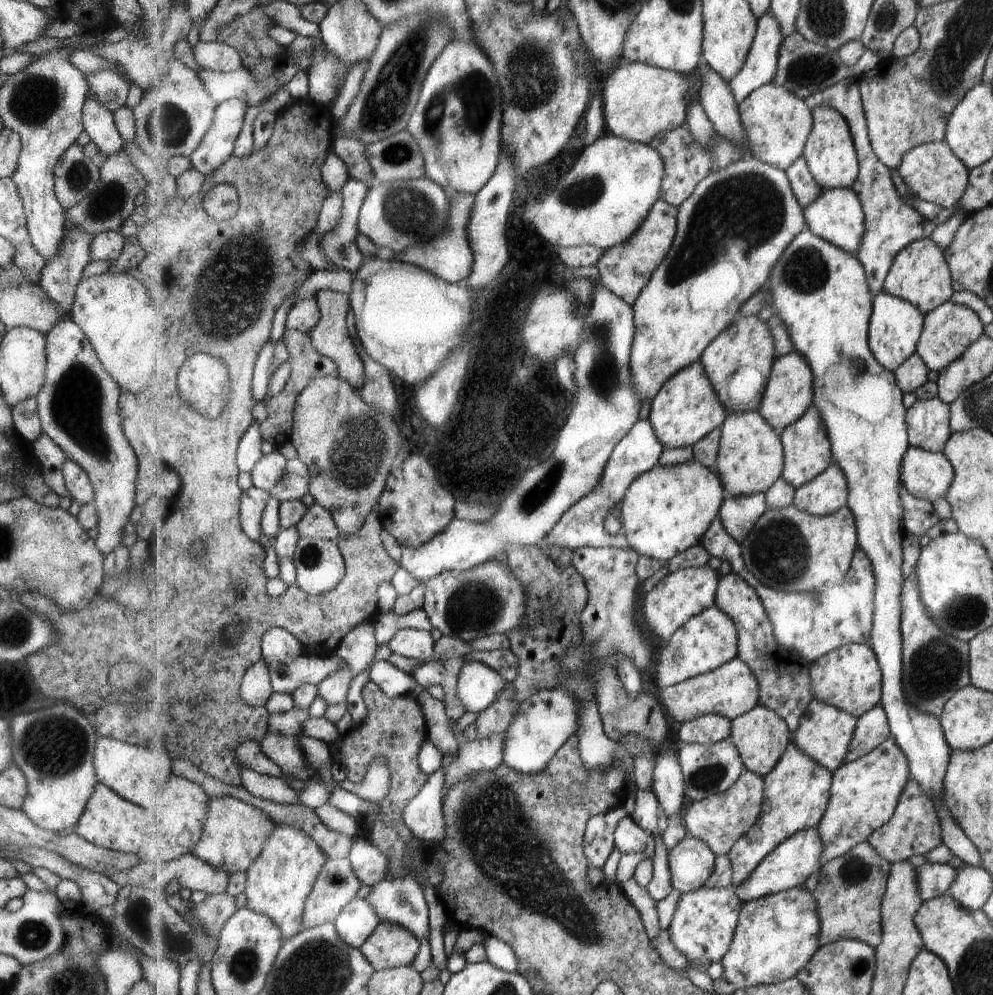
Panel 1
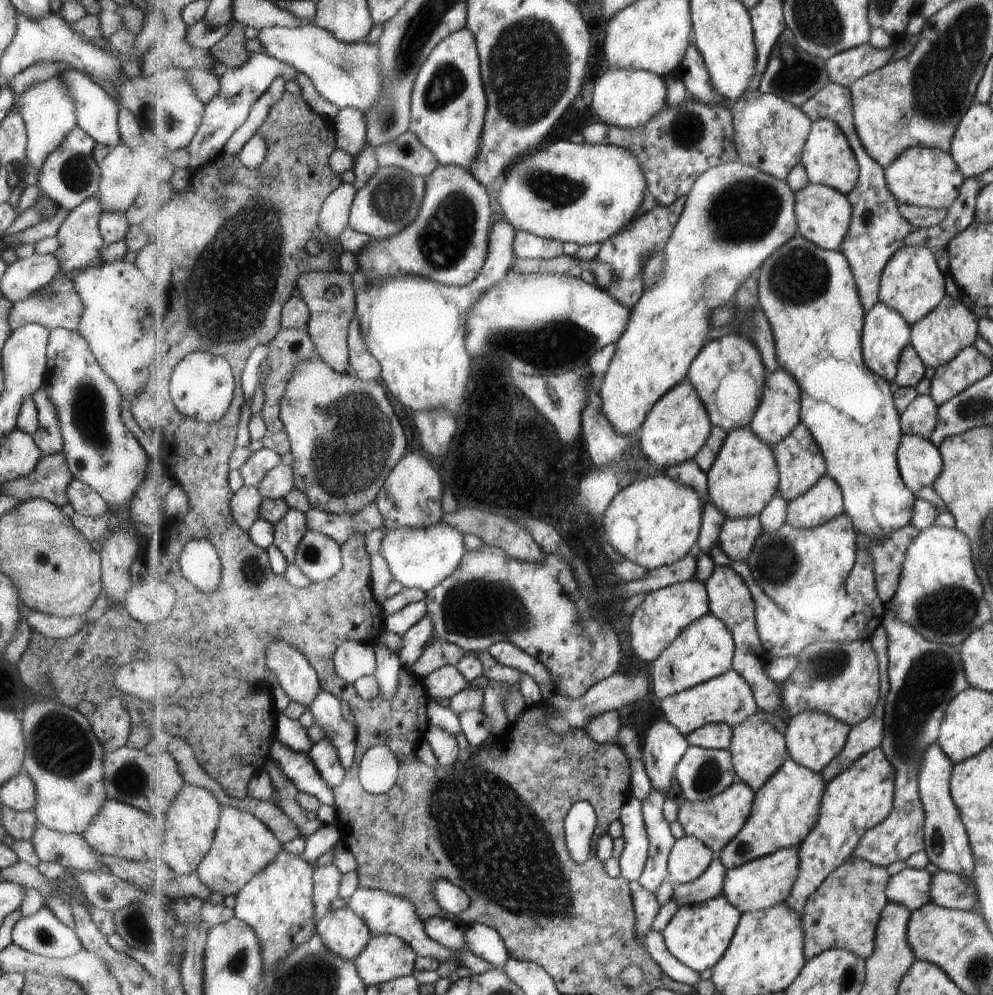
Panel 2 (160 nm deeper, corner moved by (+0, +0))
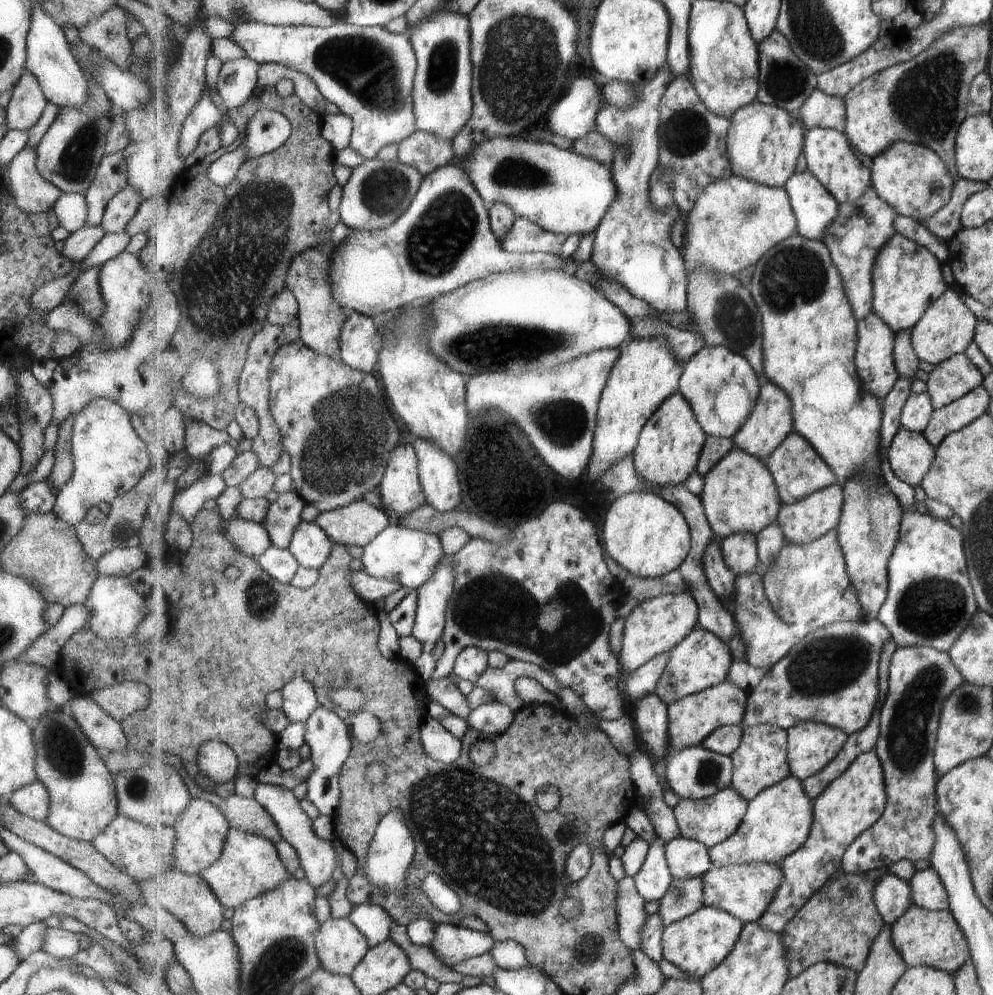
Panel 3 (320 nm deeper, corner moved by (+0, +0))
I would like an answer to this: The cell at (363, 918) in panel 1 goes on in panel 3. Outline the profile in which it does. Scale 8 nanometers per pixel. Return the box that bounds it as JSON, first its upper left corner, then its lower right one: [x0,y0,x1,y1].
[316,917,369,977]

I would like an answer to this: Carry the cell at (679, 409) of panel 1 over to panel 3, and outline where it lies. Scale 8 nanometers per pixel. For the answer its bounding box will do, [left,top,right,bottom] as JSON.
[632,391,707,489]

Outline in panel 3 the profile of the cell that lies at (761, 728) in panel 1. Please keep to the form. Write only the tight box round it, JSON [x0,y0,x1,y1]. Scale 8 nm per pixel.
[730,725,792,802]

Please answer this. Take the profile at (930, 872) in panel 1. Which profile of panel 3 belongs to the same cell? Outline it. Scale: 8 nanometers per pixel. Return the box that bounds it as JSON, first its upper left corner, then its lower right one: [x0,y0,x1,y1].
[874,874,913,925]

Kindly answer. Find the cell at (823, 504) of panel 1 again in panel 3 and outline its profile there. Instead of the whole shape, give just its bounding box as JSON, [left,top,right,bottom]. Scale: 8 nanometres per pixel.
[778,483,844,545]

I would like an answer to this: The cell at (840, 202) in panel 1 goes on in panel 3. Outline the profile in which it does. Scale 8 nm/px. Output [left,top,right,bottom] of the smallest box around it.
[784,169,840,240]

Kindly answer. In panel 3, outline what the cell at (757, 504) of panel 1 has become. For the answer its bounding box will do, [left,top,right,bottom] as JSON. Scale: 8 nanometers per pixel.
[720,533,760,575]

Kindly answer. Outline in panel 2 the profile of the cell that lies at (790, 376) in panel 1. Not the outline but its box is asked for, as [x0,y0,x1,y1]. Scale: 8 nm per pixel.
[750,369,801,447]

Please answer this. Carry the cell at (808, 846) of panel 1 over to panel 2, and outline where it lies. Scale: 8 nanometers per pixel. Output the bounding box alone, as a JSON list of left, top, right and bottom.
[722,848,800,913]

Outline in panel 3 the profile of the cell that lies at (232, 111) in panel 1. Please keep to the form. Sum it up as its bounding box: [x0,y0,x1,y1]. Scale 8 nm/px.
[216,56,259,112]

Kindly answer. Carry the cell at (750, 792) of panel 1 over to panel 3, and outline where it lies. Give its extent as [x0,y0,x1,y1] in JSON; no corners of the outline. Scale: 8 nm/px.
[674,787,749,849]

